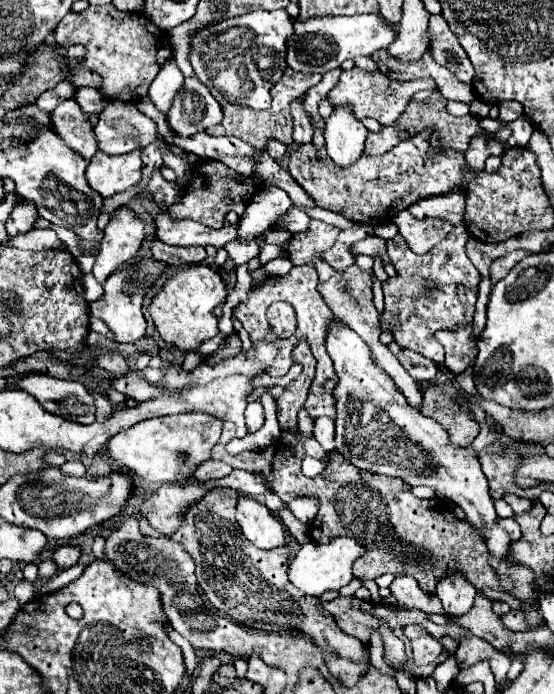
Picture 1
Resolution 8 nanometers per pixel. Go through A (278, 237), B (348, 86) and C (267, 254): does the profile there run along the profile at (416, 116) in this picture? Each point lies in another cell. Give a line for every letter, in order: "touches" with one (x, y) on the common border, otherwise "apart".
A: apart
B: touches (399, 116)
C: apart

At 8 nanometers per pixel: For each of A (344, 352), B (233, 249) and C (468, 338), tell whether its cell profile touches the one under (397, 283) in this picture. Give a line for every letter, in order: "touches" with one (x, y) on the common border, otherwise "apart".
A: apart
B: apart
C: touches (438, 341)

